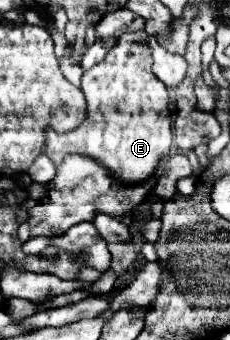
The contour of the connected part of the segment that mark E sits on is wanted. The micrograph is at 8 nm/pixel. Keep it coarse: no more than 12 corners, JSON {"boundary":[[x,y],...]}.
{"boundary":[[143,32],[83,72],[87,118],[47,130],[81,154],[143,184],[169,154],[169,92]]}

